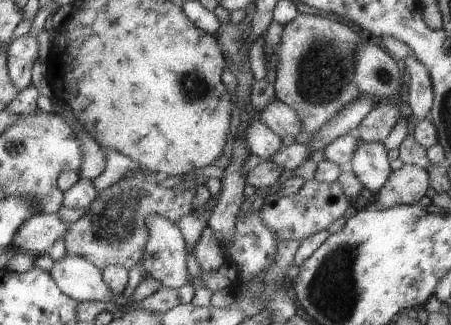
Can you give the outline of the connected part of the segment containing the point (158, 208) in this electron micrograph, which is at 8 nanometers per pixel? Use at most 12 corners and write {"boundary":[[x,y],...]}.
{"boundary":[[149,170],[98,190],[66,253],[103,271],[142,265],[146,221],[212,200],[201,181],[160,187]]}

